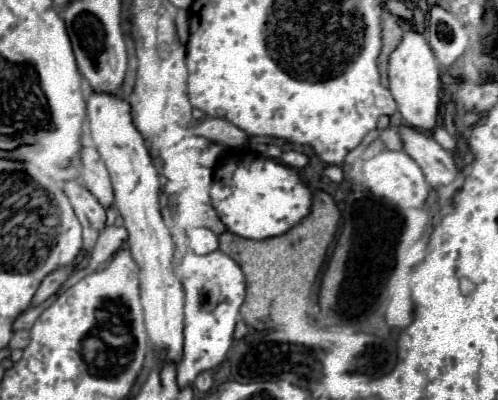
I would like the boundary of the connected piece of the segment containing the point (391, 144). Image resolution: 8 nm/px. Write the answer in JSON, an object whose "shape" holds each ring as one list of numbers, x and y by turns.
{"shape":[[386,128,386,130,382,130,382,132,380,132,380,138,382,138,382,142,386,144,388,150,402,150,400,136,398,136,398,132,396,132,394,128]]}

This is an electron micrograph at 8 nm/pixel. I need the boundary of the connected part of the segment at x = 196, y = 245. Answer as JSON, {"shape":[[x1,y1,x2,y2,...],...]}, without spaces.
{"shape":[[190,228,188,232,188,248,196,254,210,254,218,250,218,236,208,228]]}

